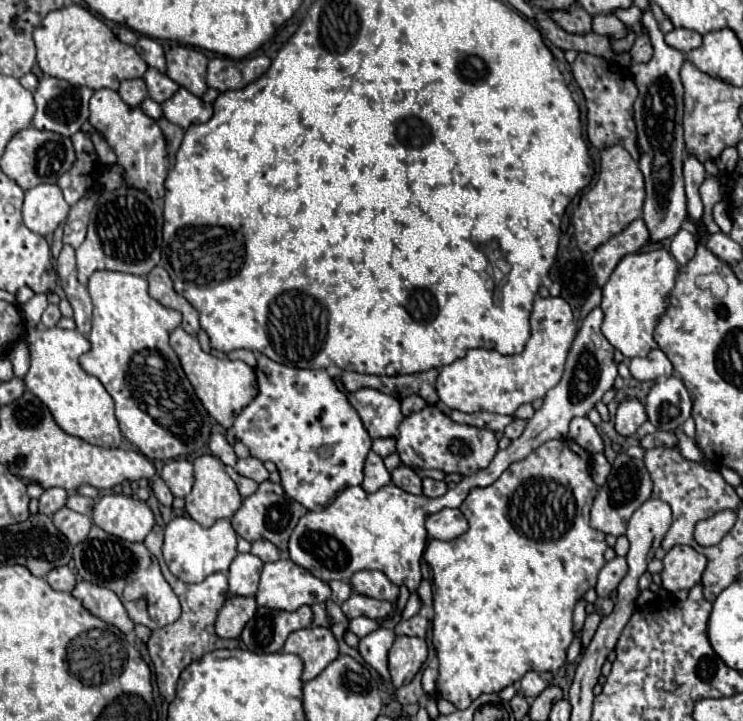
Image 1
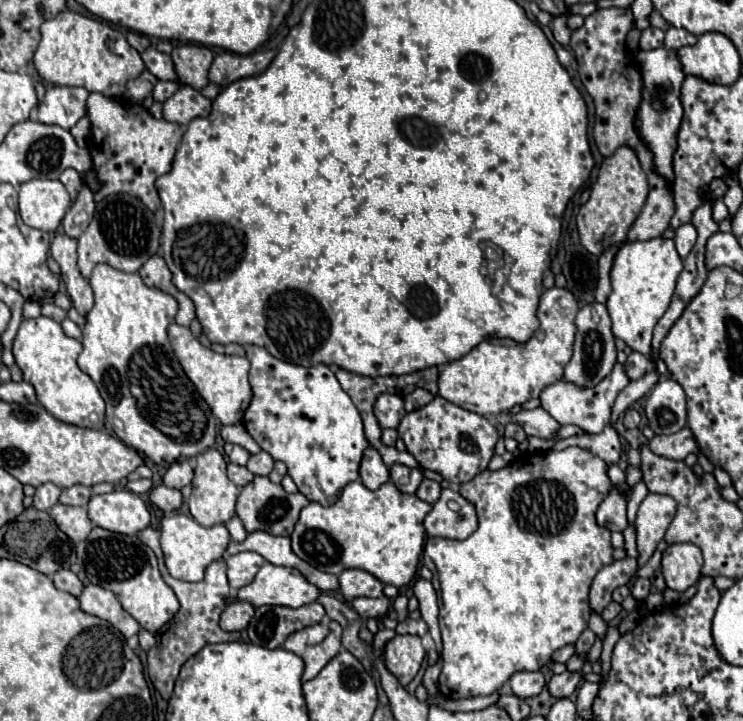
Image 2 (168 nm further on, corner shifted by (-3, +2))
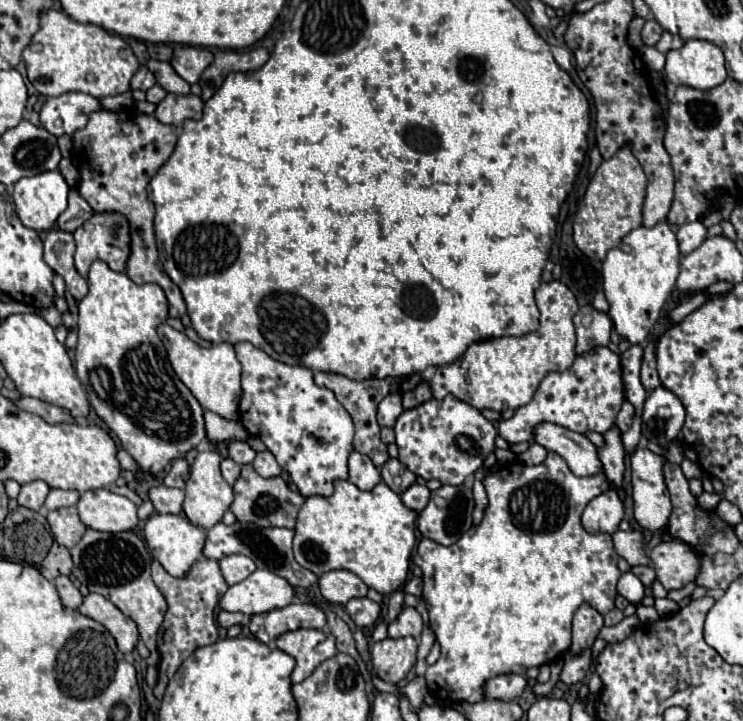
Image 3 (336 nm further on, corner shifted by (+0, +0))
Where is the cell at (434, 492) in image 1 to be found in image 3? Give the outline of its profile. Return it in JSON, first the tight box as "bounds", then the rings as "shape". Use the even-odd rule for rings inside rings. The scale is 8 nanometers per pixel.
{"bounds":[401,483,429,511],"shape":[[[413,483],[405,493],[401,493],[401,501],[413,509],[413,511],[423,511],[425,505],[429,503],[429,489],[425,485],[419,485],[419,483]]]}

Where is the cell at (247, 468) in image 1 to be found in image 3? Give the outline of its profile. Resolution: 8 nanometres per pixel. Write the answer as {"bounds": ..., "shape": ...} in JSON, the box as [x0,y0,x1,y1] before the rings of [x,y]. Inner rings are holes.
{"bounds":[253,451,283,477],"shape":[[[271,451],[257,453],[257,457],[255,457],[255,461],[253,461],[253,467],[255,467],[255,471],[257,471],[261,477],[277,477],[277,475],[281,475],[281,471],[283,471],[283,469],[277,465],[277,461],[275,461],[275,457],[273,457]]]}

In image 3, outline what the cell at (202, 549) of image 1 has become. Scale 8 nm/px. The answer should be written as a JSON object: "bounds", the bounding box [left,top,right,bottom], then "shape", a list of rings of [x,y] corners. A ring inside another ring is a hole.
{"bounds":[145,513,205,577],"shape":[[[153,513],[147,523],[145,523],[145,541],[147,547],[151,551],[151,555],[175,577],[183,577],[189,567],[201,559],[203,555],[203,543],[205,543],[205,529],[193,525],[189,519],[181,517],[181,515],[161,515],[161,513]]]}

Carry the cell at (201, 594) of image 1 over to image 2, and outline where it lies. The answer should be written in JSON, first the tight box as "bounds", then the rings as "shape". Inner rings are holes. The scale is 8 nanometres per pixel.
{"bounds":[138,527,240,699],"shape":[[[146,527],[144,531],[138,533],[140,541],[144,545],[148,545],[160,563],[160,573],[166,581],[168,587],[172,587],[172,591],[176,593],[178,601],[180,601],[180,611],[176,613],[174,621],[166,627],[166,631],[162,631],[158,635],[158,645],[154,645],[148,651],[148,675],[150,681],[154,685],[154,689],[162,695],[162,699],[170,699],[172,689],[174,689],[174,681],[180,673],[180,667],[184,665],[184,661],[192,655],[196,655],[204,645],[208,643],[226,643],[226,641],[238,641],[240,633],[226,633],[220,629],[218,625],[218,617],[222,613],[222,609],[226,607],[226,599],[230,595],[230,585],[228,585],[228,577],[226,577],[226,563],[224,561],[214,561],[208,569],[206,569],[206,577],[198,583],[188,583],[188,581],[178,581],[174,579],[162,559],[162,551],[160,551],[160,533],[154,527]]]}

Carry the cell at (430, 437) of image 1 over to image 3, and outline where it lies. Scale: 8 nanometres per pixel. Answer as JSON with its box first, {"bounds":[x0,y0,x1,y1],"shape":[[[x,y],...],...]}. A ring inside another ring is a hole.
{"bounds":[395,395,495,485],"shape":[[[447,395],[445,399],[429,399],[421,407],[407,409],[395,423],[395,443],[399,449],[399,461],[423,477],[425,481],[437,479],[449,485],[465,483],[495,449],[495,427],[469,403]]]}

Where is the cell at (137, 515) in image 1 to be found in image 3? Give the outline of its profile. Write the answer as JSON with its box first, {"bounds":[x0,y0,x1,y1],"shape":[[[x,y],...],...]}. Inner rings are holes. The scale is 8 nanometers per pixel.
{"bounds":[77,489,139,533],"shape":[[[95,489],[83,493],[79,497],[77,511],[87,527],[107,533],[131,531],[139,521],[135,503],[107,489]]]}

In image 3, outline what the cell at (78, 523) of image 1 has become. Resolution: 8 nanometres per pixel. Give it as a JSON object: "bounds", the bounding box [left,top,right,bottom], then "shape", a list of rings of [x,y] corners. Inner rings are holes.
{"bounds":[47,507,87,549],"shape":[[[63,507],[63,509],[49,511],[47,521],[49,521],[55,541],[69,549],[81,541],[81,535],[87,529],[77,515],[77,507]]]}

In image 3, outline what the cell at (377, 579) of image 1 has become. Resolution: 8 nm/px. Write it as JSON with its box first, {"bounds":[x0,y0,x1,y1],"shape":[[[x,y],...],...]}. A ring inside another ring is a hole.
{"bounds":[317,571,367,605],"shape":[[[329,571],[317,577],[317,585],[321,595],[331,601],[345,605],[349,599],[365,597],[367,585],[351,571]]]}

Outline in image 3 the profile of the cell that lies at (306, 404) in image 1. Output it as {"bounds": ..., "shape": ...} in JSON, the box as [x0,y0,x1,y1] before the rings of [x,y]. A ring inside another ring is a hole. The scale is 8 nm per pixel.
{"bounds":[235,343,353,497],"shape":[[[237,343],[235,351],[243,367],[241,371],[243,395],[239,403],[239,417],[243,425],[253,437],[259,437],[265,443],[265,447],[275,455],[277,463],[291,475],[291,481],[297,485],[303,497],[331,495],[333,479],[347,479],[347,457],[353,451],[351,415],[345,411],[345,407],[341,407],[333,391],[315,385],[311,369],[279,363],[251,343]]]}

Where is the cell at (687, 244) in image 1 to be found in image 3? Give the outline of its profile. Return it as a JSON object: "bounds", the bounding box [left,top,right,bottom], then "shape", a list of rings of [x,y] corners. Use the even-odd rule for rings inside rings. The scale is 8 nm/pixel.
{"bounds":[677,221,707,255],"shape":[[[701,221],[685,223],[677,231],[677,239],[679,239],[681,253],[687,255],[687,253],[691,253],[693,249],[697,249],[707,239],[707,227]]]}

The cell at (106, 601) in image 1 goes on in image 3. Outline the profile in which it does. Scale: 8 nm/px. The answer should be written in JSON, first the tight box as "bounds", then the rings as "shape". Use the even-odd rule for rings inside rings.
{"bounds":[79,593,139,653],"shape":[[[89,593],[79,607],[79,611],[95,621],[99,621],[117,641],[117,647],[121,653],[131,653],[139,641],[137,625],[133,619],[123,615],[109,599],[97,593]]]}

